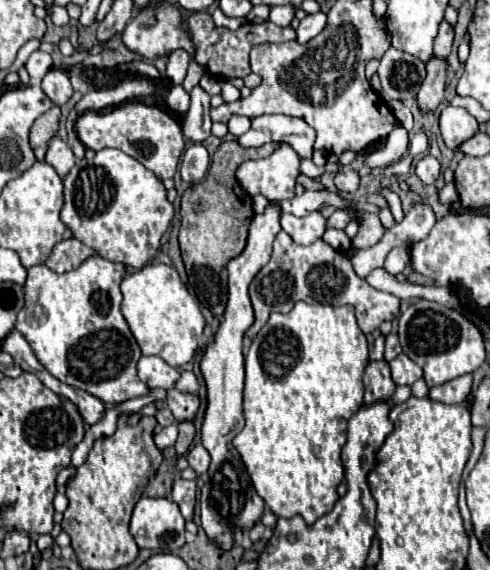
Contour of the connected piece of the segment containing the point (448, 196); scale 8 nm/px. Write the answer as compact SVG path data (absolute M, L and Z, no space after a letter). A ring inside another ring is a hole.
M444 184L444 188L438 190L438 198L440 198L440 204L454 204L458 200L458 192L454 184Z

